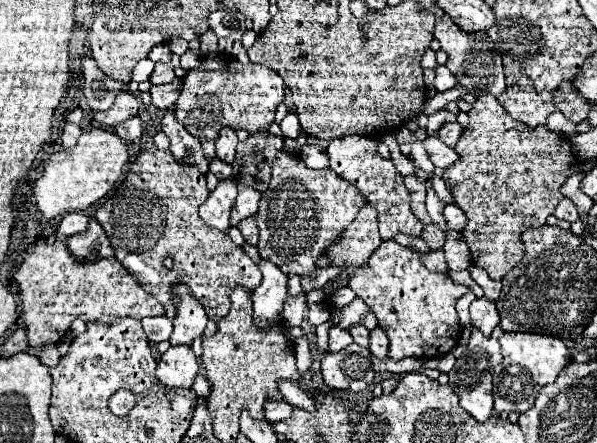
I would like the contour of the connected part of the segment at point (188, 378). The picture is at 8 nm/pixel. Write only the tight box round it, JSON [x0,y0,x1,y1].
[156,346,198,388]

